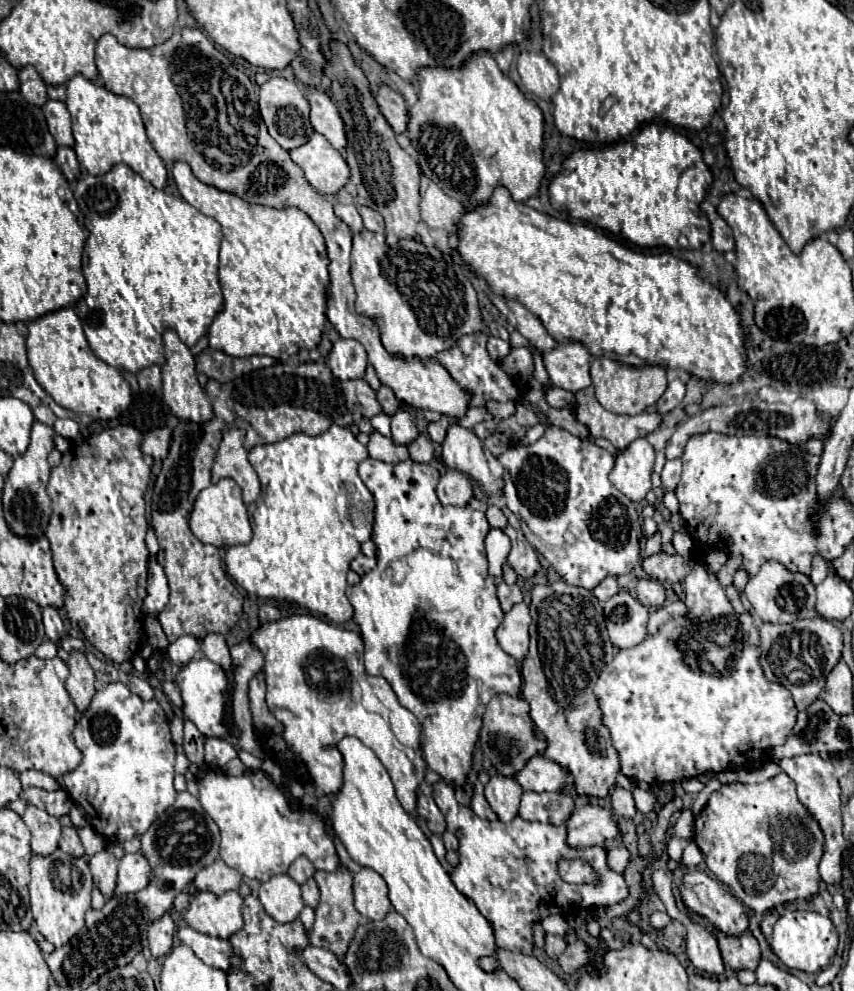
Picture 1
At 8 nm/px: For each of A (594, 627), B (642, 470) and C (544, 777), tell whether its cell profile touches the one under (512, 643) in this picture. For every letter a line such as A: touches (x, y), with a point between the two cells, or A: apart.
A: touches (528, 631)
B: apart
C: apart

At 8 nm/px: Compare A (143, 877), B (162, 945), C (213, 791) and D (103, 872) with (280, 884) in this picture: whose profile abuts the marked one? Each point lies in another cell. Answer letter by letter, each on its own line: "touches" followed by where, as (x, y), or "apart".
A: apart
B: apart
C: touches (272, 876)
D: apart

